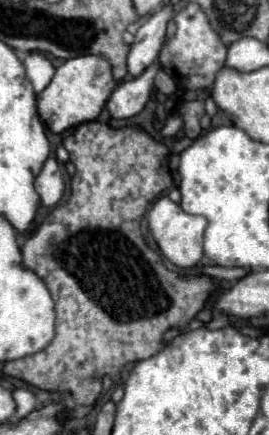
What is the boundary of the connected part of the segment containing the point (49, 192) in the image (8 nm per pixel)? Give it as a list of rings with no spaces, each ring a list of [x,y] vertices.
[[[49,156],[47,162],[43,164],[43,170],[35,178],[35,192],[41,198],[41,206],[53,208],[65,190],[65,182],[59,170],[59,162],[55,156]]]

